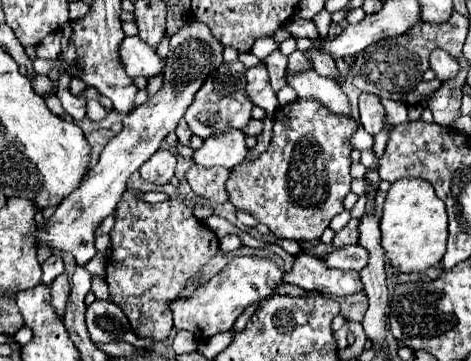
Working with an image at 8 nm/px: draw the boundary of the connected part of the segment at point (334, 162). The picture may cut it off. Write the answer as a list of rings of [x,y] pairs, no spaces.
[[[296,100],[292,104],[278,106],[274,112],[274,134],[268,150],[250,164],[240,164],[226,184],[230,192],[230,202],[248,214],[252,214],[260,224],[266,224],[272,234],[288,238],[294,242],[320,240],[322,232],[328,228],[330,220],[344,210],[344,196],[350,192],[350,136],[356,132],[356,124],[346,114],[334,114],[318,100]]]

